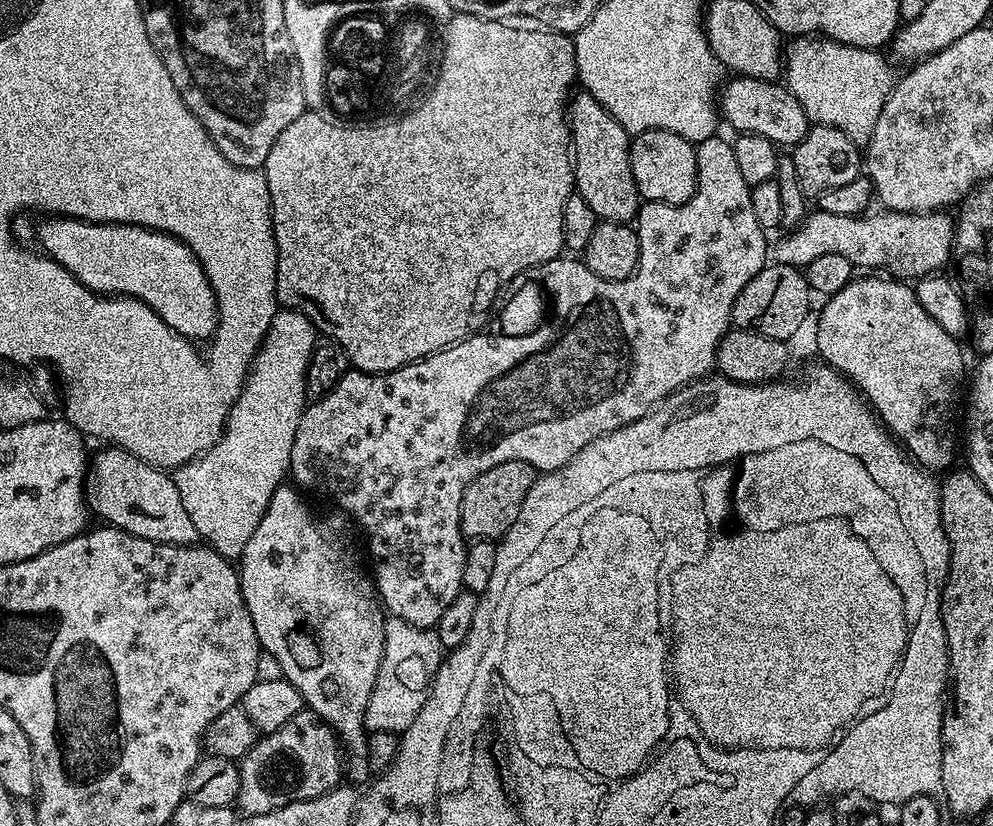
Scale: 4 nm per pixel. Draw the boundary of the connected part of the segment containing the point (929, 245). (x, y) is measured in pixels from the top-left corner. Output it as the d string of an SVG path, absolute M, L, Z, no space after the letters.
M812 210L805 215L780 241L770 248L775 263L803 266L814 262L821 254L842 254L860 270L884 270L893 268L893 273L904 278L929 277L939 273L944 263L949 263L954 252L954 224L944 220L945 213L873 211L859 216L826 214Z

